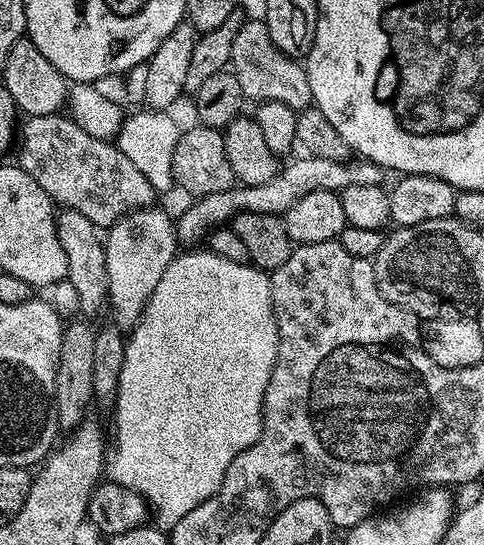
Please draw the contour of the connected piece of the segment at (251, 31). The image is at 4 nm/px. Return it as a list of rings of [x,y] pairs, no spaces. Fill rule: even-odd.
[[[248,18],[241,25],[241,29],[237,29],[229,67],[234,71],[237,82],[241,84],[244,100],[255,99],[256,104],[265,101],[281,101],[281,105],[289,105],[289,109],[297,113],[312,106],[306,66],[300,60],[281,53],[281,49],[273,45],[273,37],[269,37],[269,29],[262,18]]]

